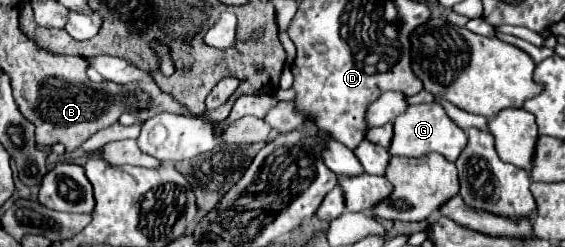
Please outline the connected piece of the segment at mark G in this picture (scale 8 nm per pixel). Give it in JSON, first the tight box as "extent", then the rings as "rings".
{"extent":[388,103,466,161],"rings":[[[428,103],[428,105],[410,105],[406,113],[394,119],[394,137],[388,151],[390,155],[400,157],[420,157],[434,151],[444,155],[448,161],[456,161],[464,147],[466,147],[466,133],[446,115],[442,105]]]}

